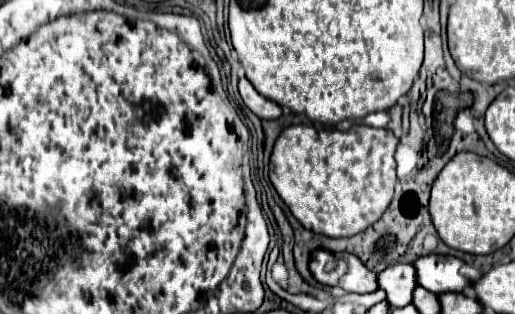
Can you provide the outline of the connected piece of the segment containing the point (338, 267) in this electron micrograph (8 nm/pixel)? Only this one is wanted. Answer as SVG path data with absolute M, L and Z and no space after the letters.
M314 250L310 252L308 268L312 276L326 286L340 286L346 292L374 292L378 286L374 284L374 272L370 272L358 256L350 252L330 252L330 250Z

